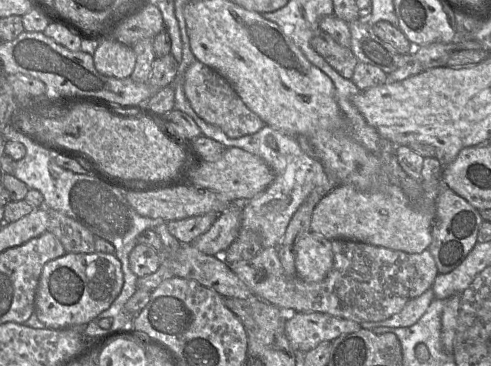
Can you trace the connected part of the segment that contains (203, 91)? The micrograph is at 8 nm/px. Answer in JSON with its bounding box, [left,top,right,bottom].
[184,60,266,138]

